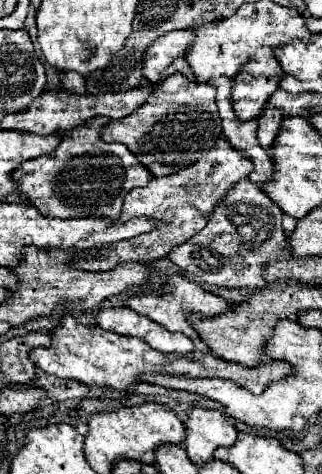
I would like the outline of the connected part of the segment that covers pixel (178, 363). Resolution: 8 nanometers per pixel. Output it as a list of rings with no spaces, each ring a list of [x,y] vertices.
[[[69,310],[63,312],[61,324],[51,332],[51,346],[49,348],[33,348],[29,358],[35,366],[39,366],[47,374],[55,374],[59,378],[71,378],[87,386],[107,386],[121,392],[127,392],[131,384],[135,384],[135,376],[143,372],[157,372],[157,374],[171,374],[171,376],[209,376],[209,378],[223,378],[233,380],[239,386],[247,388],[253,394],[261,394],[263,388],[271,380],[281,380],[285,374],[291,372],[287,362],[263,362],[255,368],[239,366],[235,362],[225,362],[215,358],[213,354],[205,352],[191,352],[191,356],[167,356],[159,350],[153,350],[149,344],[143,344],[139,338],[127,338],[113,332],[107,332],[99,326],[85,326],[75,322]]]

